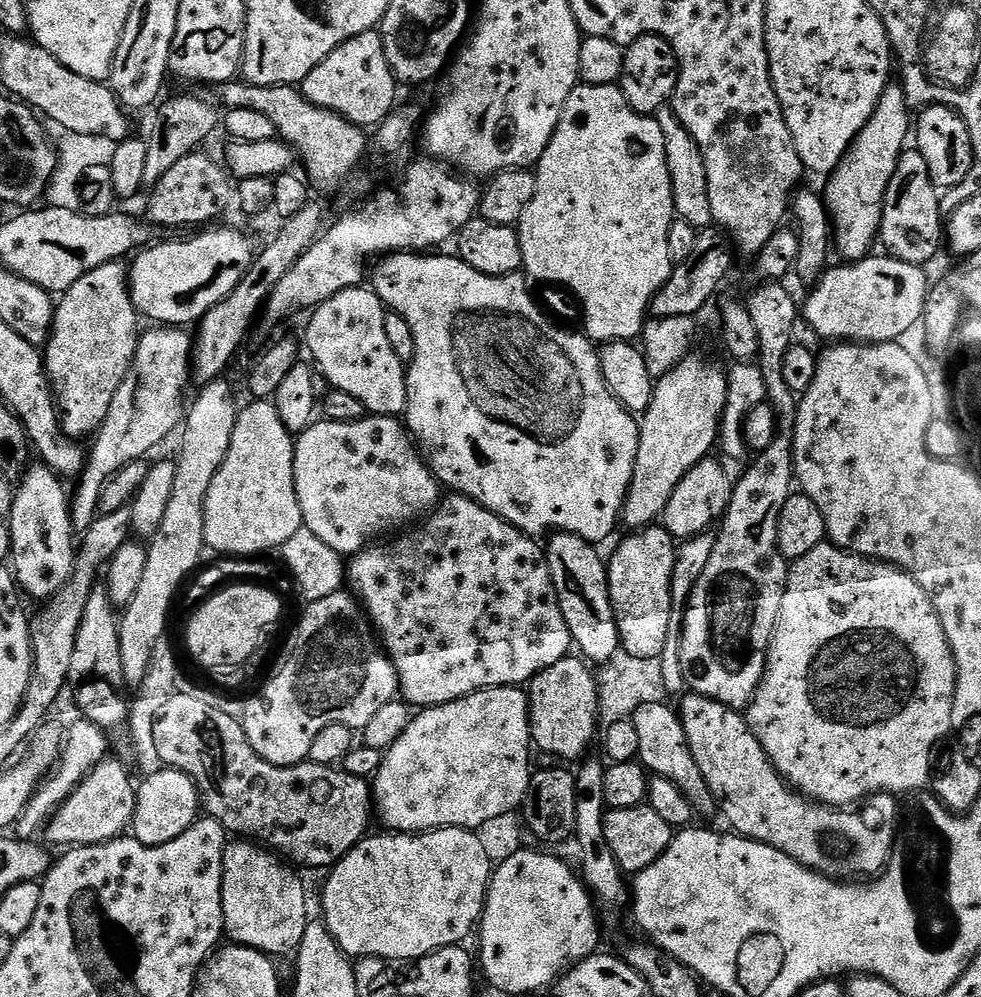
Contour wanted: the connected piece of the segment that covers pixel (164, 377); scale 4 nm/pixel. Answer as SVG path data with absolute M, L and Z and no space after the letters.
M156 326L153 332L146 331L139 337L136 357L126 374L125 380L118 388L118 392L110 403L109 413L103 424L95 433L94 441L90 444L90 451L86 456L83 472L75 481L76 492L71 493L70 507L72 510L72 527L76 530L88 529L96 521L100 511L100 491L110 482L113 476L119 474L130 462L144 460L151 448L156 448L172 431L181 427L186 415L186 400L184 404L184 387L190 384L190 373L192 370L192 345L193 337L188 336L183 327L180 326Z

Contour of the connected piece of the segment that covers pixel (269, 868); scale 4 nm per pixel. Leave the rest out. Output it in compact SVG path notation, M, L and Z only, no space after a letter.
M245 840L232 843L225 847L223 856L223 922L227 939L241 947L258 949L268 956L293 953L300 947L310 922L308 898L301 880L275 853Z

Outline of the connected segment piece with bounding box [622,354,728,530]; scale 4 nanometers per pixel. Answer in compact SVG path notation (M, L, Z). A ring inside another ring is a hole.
M697 354L689 355L674 370L670 370L665 376L655 381L652 389L652 401L650 406L642 414L640 425L640 445L638 446L638 458L634 462L634 474L628 487L628 496L624 500L622 513L623 523L629 524L629 529L639 530L655 525L663 517L666 506L670 502L670 494L686 478L686 474L700 460L709 455L708 452L718 444L720 419L724 417L726 406L726 394L728 393L728 378L725 369L703 360Z

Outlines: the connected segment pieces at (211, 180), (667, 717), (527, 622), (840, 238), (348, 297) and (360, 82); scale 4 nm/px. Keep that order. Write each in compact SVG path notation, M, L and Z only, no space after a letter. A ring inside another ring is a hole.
M197 150L191 156L182 158L182 162L177 162L170 170L166 170L166 174L162 174L162 178L151 189L148 200L148 216L147 219L153 225L165 224L168 228L180 228L183 224L204 224L200 226L208 226L213 223L212 219L223 210L228 204L228 180L230 181L230 173L219 159L216 160L212 156L203 156L203 151Z
M646 702L645 705L638 706L632 714L632 725L634 730L638 730L639 763L652 776L661 776L674 782L674 786L678 786L678 790L686 794L686 798L697 813L715 813L717 811L716 799L710 786L706 784L706 778L702 778L702 770L698 770L698 762L694 760L694 754L688 745L686 730L680 721L680 713L673 705L671 708L666 703Z
M459 494L445 495L435 511L420 526L421 528L416 533L405 531L400 534L405 534L405 536L400 536L397 540L390 541L389 544L376 542L363 548L346 564L347 587L358 597L359 603L367 612L369 620L372 621L373 629L378 633L378 640L383 651L392 660L392 665L396 667L396 673L400 679L399 695L413 709L436 708L440 704L449 704L475 692L484 692L488 688L511 688L527 685L539 672L554 666L559 660L565 659L571 653L568 651L573 651L572 635L566 626L566 618L562 614L554 590L554 582L550 578L545 549L541 545L539 548L536 545L539 543L533 537L520 532L512 524L506 523L501 516L495 516L490 510L486 510L468 496Z
M903 87L885 88L874 114L854 138L836 171L827 177L826 207L834 229L834 248L844 255L845 261L863 260L873 251L872 243L877 243L886 220L884 206L890 195L892 179L900 157L905 155L904 143L910 140L908 111L910 105Z
M368 286L347 288L334 294L311 316L308 348L319 375L324 375L335 391L358 398L365 413L399 417L408 406L406 364L394 354L394 346L388 344L386 305L379 296Z
M376 30L358 34L358 38L350 38L350 42L338 46L338 50L306 74L302 85L305 98L312 104L336 112L365 130L371 129L371 124L383 124L385 118L392 115L398 104L396 88L398 81L390 62L386 62L383 35Z

